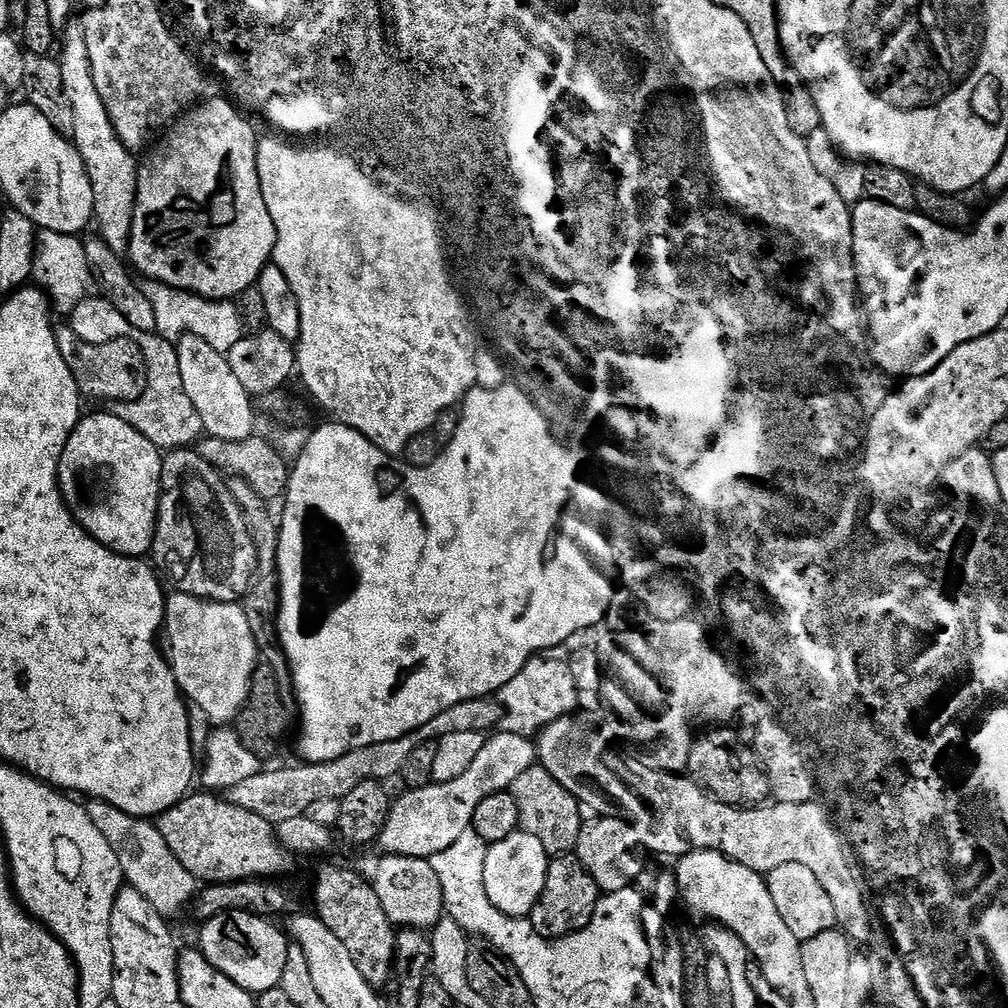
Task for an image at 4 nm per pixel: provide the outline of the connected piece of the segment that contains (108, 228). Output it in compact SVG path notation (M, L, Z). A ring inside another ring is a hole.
M79 27L72 28L65 34L64 49L58 53L58 59L70 106L74 110L74 130L71 135L94 186L94 224L95 227L100 227L99 239L104 240L110 250L127 253L136 205L137 161L132 161L135 160L133 153L118 138L106 106L98 94L98 86L94 86L84 33Z

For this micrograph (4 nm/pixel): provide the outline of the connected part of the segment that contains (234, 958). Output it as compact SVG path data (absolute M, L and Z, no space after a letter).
M223 912L203 921L200 932L199 955L203 956L209 969L226 974L246 991L259 994L280 987L282 970L286 970L286 954L289 937L275 928L271 919L255 916L249 912Z

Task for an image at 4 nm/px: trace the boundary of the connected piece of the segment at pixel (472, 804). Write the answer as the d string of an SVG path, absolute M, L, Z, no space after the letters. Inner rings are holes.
M497 731L485 739L482 751L463 774L454 778L454 782L433 782L424 788L405 791L405 796L389 807L388 817L380 831L379 851L393 856L431 858L454 846L454 842L471 829L474 810L478 810L482 798L495 792L509 791L514 778L537 763L535 745L524 736L527 735L519 731Z

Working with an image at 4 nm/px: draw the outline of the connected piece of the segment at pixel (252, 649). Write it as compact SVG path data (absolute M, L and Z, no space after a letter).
M173 591L164 601L162 651L185 697L202 706L213 725L231 725L248 701L256 669L256 643L243 607Z

